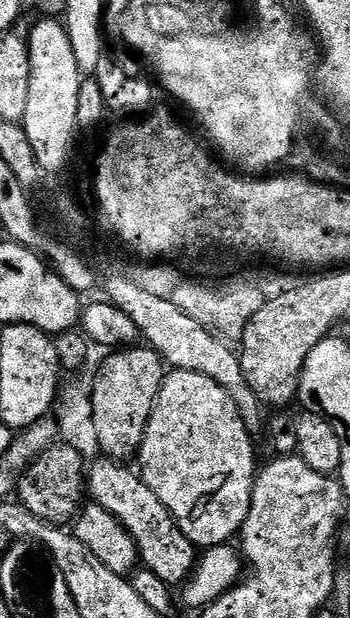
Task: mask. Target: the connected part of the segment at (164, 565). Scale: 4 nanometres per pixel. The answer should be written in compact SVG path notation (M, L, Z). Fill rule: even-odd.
M99 457L92 467L90 464L86 468L86 490L94 502L109 509L109 513L113 513L113 517L117 517L117 521L121 521L125 529L129 529L139 550L142 566L157 573L161 581L172 585L182 584L195 570L197 548L189 541L189 537L185 537L185 533L181 533L181 529L171 518L169 509L157 497L157 493L149 489L142 474L134 470L131 472L127 466L126 462L118 459Z

